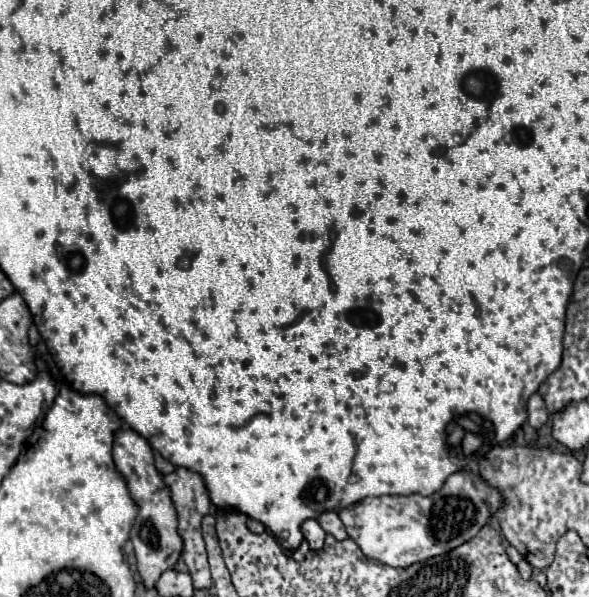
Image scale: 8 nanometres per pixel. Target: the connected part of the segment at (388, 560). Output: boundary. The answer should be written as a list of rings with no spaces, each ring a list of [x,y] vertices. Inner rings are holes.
[[[457,470],[447,478],[445,486],[431,496],[411,494],[363,498],[353,506],[341,508],[339,518],[343,520],[347,534],[357,542],[367,558],[387,566],[407,568],[469,542],[503,506],[503,494],[499,494],[495,486],[489,486],[479,474]]]

